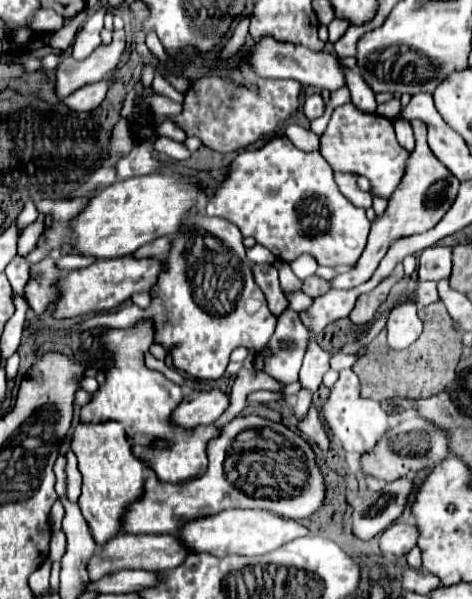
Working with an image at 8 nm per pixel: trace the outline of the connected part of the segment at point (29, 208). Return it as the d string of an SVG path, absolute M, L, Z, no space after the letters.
M31 201L26 202L24 208L22 208L20 214L18 214L18 226L20 226L20 230L22 230L24 226L32 224L36 218L38 218L38 210L36 210L36 206L34 206Z

